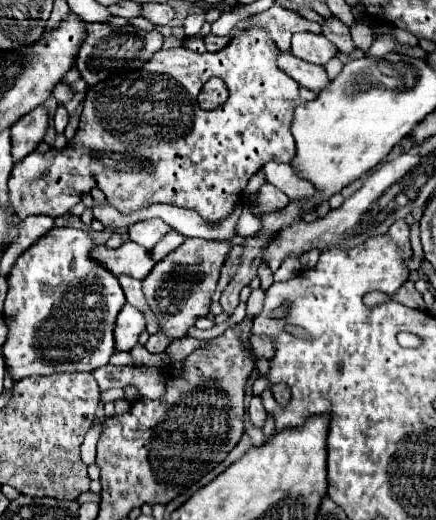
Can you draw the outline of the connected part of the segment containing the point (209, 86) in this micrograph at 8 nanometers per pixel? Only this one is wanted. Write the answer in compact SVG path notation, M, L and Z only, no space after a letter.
M211 78L199 94L199 106L209 110L209 108L217 108L221 106L221 102L225 102L227 98L227 86L225 82L221 82L221 78Z

